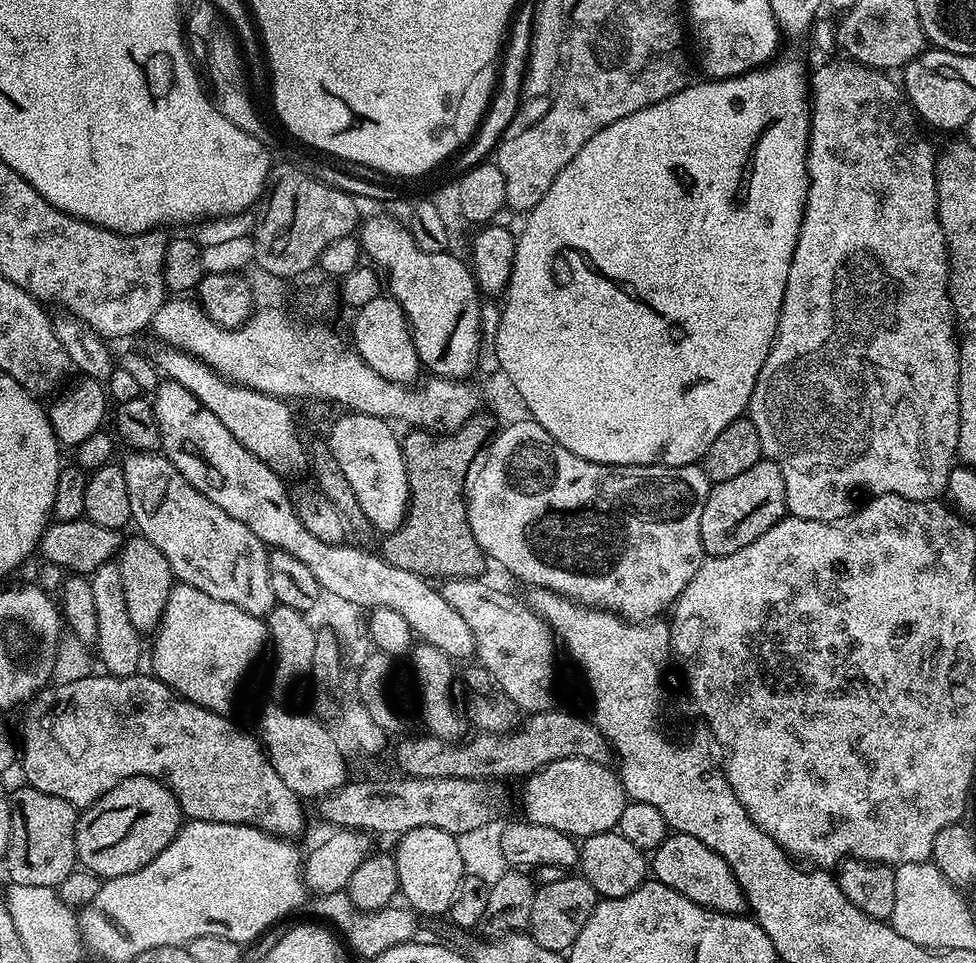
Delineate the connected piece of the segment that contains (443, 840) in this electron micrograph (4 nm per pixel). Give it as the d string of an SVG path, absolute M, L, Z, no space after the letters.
M422 826L403 833L397 840L400 841L396 844L394 855L403 903L421 917L443 917L450 910L465 876L456 837L446 834L446 830L434 830L434 826Z

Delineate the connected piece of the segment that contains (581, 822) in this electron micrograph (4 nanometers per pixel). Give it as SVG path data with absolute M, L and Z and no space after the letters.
M562 758L539 768L523 781L524 789L520 792L520 804L524 807L523 819L541 826L553 827L573 838L613 831L622 818L626 797L619 775L610 769L608 764L599 764L586 758Z

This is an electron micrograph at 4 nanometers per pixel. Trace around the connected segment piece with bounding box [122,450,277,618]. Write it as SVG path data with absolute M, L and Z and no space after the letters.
M125 451L122 467L126 474L126 490L130 494L131 523L136 524L135 531L144 536L162 554L166 554L166 562L170 562L173 577L179 583L189 584L202 594L210 594L210 598L218 598L222 602L230 602L250 614L264 618L276 607L274 589L270 587L270 566L268 565L269 549L238 518L230 518L222 506L210 502L206 494L194 490L186 478L168 461L167 456L159 451L137 452Z

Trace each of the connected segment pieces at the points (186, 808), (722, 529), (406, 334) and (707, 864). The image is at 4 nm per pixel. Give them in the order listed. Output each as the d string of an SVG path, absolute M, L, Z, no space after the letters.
M93 674L91 676L87 676L86 678L78 678L74 682L66 682L65 684L61 684L59 682L53 683L51 686L46 688L41 688L39 692L36 693L35 696L32 697L30 703L27 705L28 708L28 717L25 718L24 724L24 744L22 740L22 764L24 760L24 776L29 785L31 787L37 788L38 790L42 790L46 794L54 794L54 798L62 798L66 802L70 802L77 809L84 810L88 808L89 805L92 805L96 802L96 800L102 798L104 794L108 791L112 790L114 786L118 786L120 782L124 779L134 778L136 775L144 775L149 776L152 779L156 779L158 782L164 784L166 787L173 792L174 798L177 799L177 802L180 803L180 808L183 812L183 815L187 817L188 820L201 820L202 822L222 822L223 824L249 824L252 828L261 828L263 832L270 833L271 836L279 836L281 838L296 838L296 835L299 834L300 831L304 828L304 808L302 805L301 797L296 796L294 794L294 790L290 790L290 786L286 786L286 782L282 782L282 778L278 778L278 770L274 770L274 766L270 762L270 758L268 757L267 752L264 750L263 744L260 743L259 739L255 735L252 736L248 732L243 732L242 729L239 728L236 724L231 724L227 719L229 718L227 715L221 714L219 712L211 712L208 708L203 708L202 706L198 706L194 702L190 702L189 700L183 700L182 697L176 695L172 689L165 686L161 680L157 680L155 676L151 674L135 674L132 676L126 677L116 677L107 674Z
M761 458L750 470L726 482L712 484L708 489L706 506L702 506L702 526L700 537L705 553L709 557L734 554L742 546L750 546L754 538L762 538L770 526L784 519L788 512L786 502L786 482L782 470L770 459Z
M382 294L371 302L366 302L356 313L356 321L352 324L352 340L356 353L378 374L385 376L387 380L399 380L412 382L422 365L412 337L412 328L408 325L406 314L397 300L391 295Z
M671 833L652 853L650 870L656 880L678 890L684 897L697 902L703 908L732 915L745 911L744 896L733 871L726 865L726 860L693 835Z

